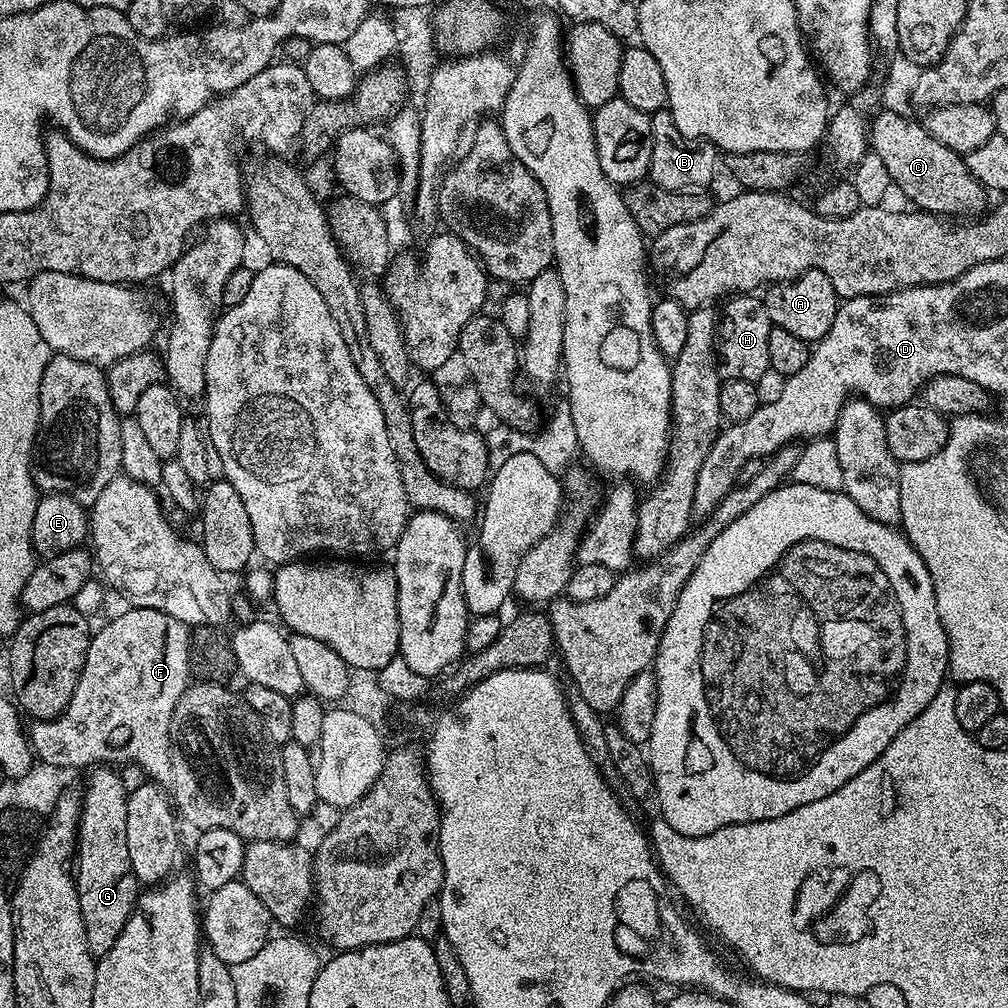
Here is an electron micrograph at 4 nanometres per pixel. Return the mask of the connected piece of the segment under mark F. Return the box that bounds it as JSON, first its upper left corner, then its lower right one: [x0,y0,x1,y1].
[27,607,190,786]

